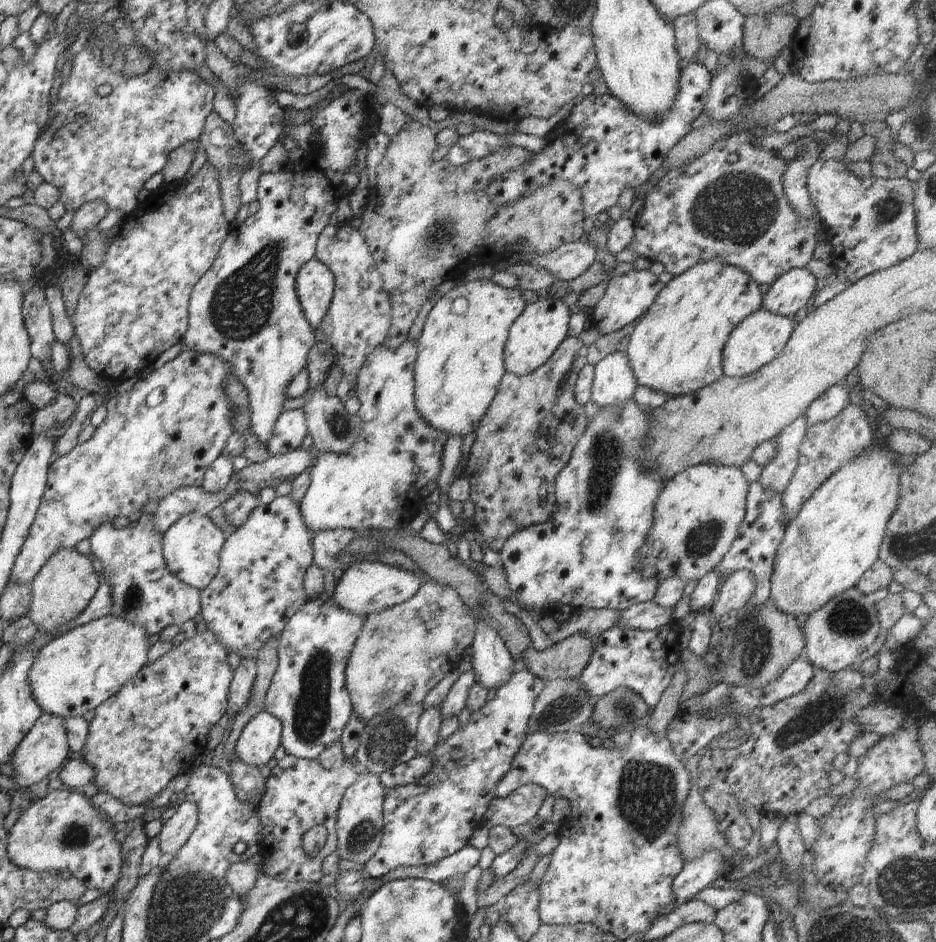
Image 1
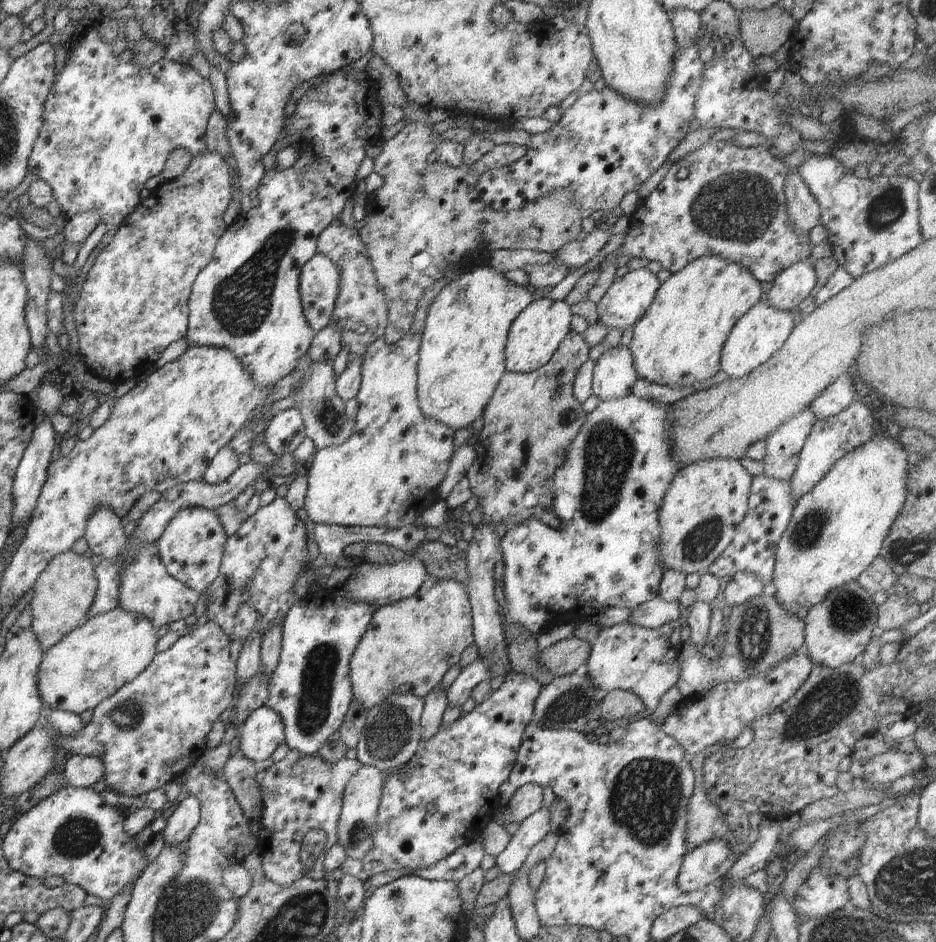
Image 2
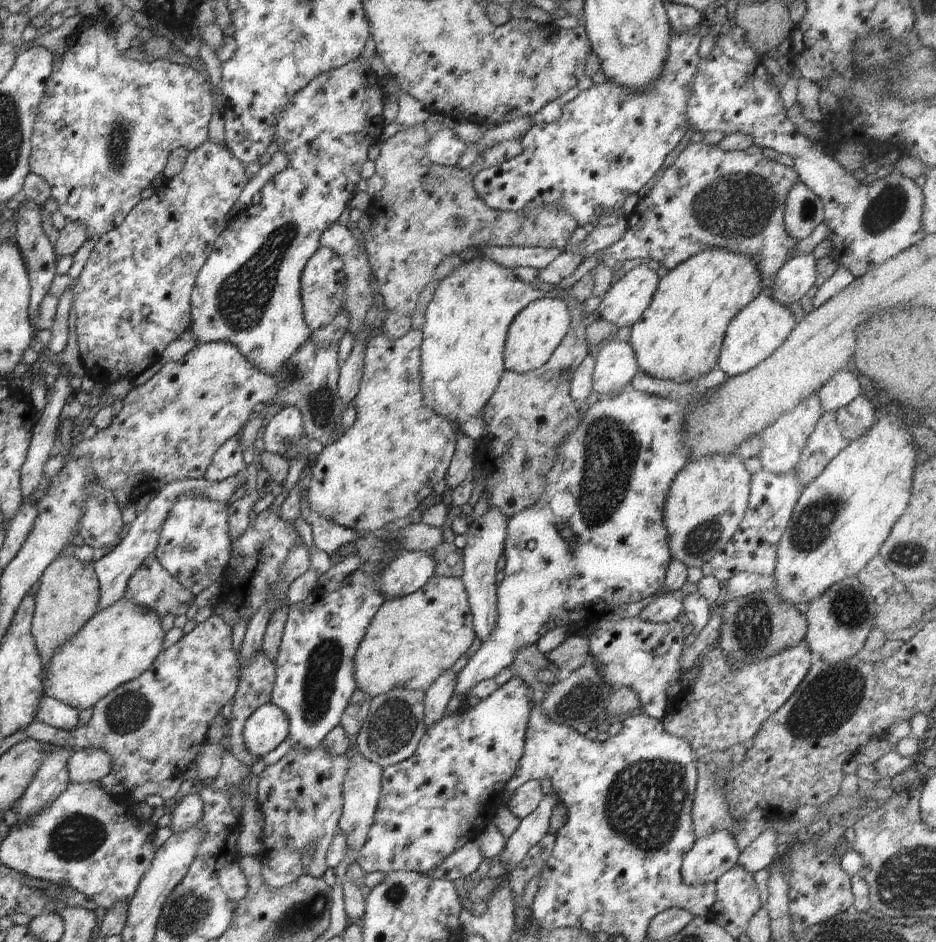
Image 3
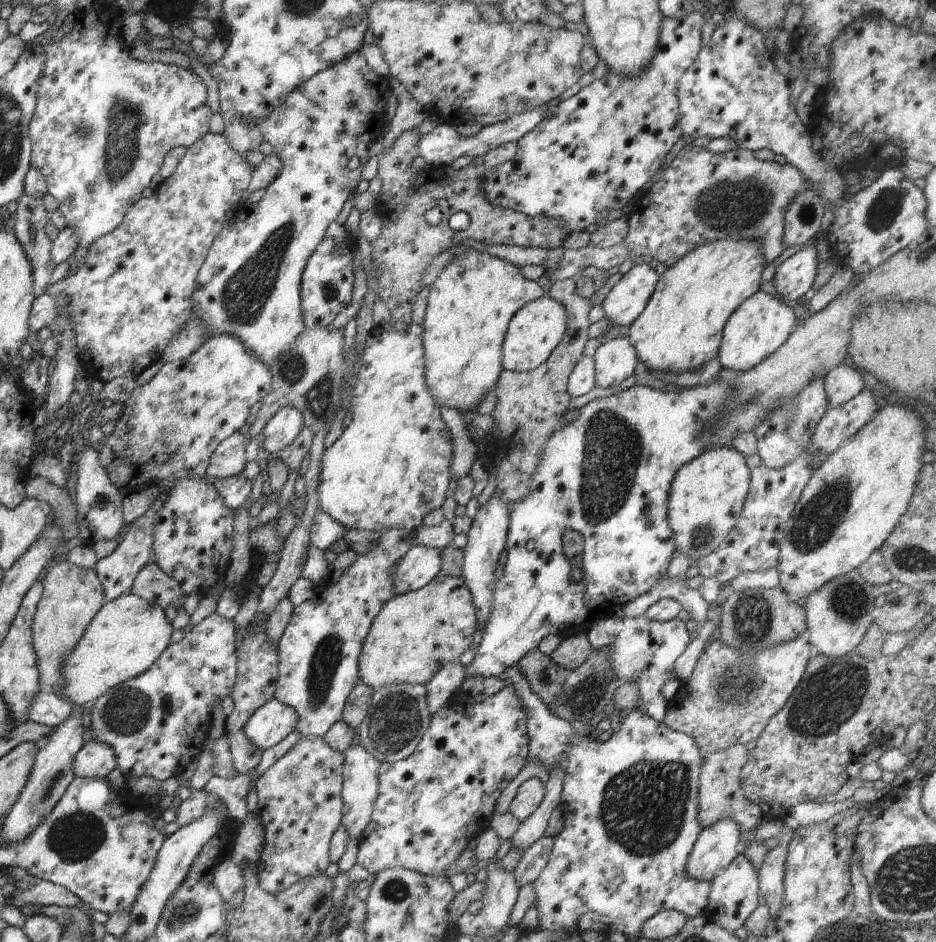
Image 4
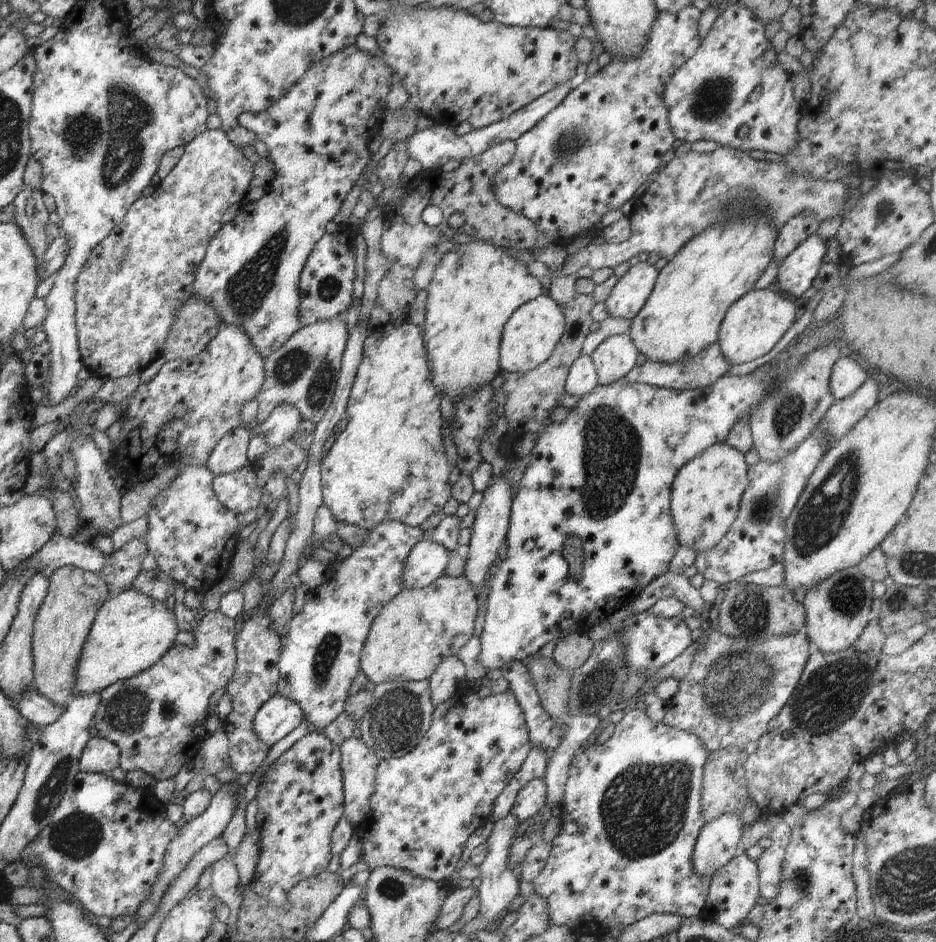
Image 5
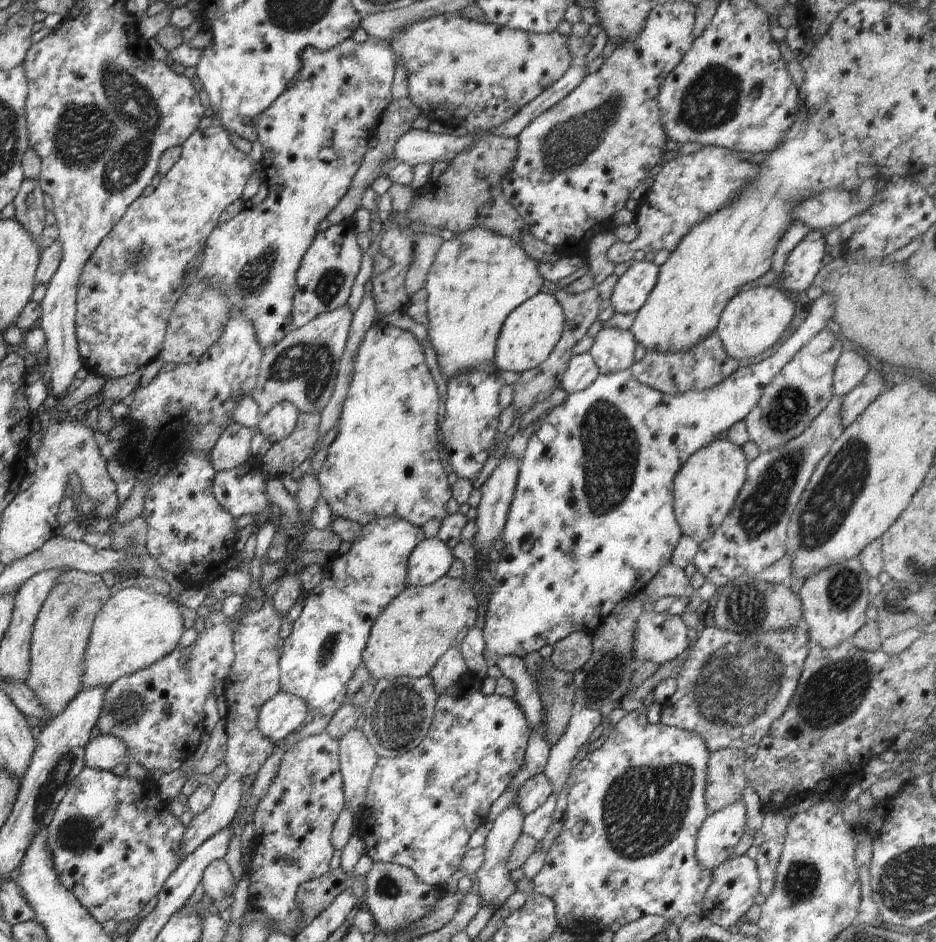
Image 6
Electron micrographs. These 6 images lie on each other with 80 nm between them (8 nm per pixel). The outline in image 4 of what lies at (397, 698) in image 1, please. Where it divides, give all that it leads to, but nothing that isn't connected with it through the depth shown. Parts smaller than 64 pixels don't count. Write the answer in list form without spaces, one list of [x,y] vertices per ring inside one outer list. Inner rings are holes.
[[[441,575],[420,590],[395,595],[384,604],[364,640],[358,662],[358,677],[374,690],[390,684],[426,685],[444,664],[459,661],[460,655],[473,644],[473,634],[477,628],[476,608],[464,578]]]

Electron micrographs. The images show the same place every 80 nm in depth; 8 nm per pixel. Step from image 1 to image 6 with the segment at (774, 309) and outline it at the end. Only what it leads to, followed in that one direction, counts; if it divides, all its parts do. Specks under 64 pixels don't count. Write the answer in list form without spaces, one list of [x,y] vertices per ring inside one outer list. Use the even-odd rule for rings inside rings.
[[[811,230],[797,245],[792,249],[788,255],[786,264],[781,272],[782,284],[784,288],[790,292],[804,292],[813,285],[813,280],[818,274],[818,271],[823,267],[822,258],[828,251],[826,239],[822,236],[820,231]]]

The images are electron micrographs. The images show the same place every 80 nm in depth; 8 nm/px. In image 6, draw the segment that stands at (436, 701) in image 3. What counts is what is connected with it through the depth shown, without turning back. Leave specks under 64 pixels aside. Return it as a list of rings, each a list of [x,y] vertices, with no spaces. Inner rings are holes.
[[[460,646],[449,648],[430,670],[435,693],[440,696],[448,688],[453,687],[461,676],[468,672]]]

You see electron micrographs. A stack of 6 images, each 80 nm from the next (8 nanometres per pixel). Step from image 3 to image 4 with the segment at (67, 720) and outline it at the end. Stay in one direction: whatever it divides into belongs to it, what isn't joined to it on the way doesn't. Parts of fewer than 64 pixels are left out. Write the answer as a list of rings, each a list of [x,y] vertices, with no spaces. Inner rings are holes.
[[[41,690],[34,696],[34,700],[30,700],[27,720],[55,728],[64,724],[64,720],[68,720],[70,714],[72,704],[68,700]]]

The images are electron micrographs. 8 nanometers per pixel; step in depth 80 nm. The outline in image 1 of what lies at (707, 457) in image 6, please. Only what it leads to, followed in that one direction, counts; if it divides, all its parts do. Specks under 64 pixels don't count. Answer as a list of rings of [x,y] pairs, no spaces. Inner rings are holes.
[[[699,464],[679,472],[666,480],[655,502],[653,523],[645,538],[644,554],[637,560],[637,571],[647,579],[656,579],[658,584],[667,578],[700,580],[715,571],[722,562],[731,544],[737,537],[737,530],[745,517],[747,494],[750,483],[738,467]]]

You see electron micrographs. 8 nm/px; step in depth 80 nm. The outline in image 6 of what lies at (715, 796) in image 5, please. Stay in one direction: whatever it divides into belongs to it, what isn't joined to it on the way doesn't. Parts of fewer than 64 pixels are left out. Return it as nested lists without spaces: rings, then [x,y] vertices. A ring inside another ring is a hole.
[[[725,749],[711,754],[705,787],[709,814],[743,801],[742,792],[749,786],[743,770],[746,760],[745,752],[737,749]]]

